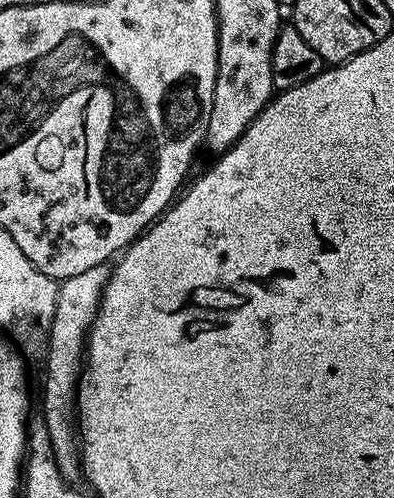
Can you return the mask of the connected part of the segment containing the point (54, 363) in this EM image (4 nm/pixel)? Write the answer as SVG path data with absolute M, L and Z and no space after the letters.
M109 265L88 268L76 276L68 276L58 282L56 308L50 321L46 340L46 379L42 382L42 414L40 421L48 428L52 440L52 452L60 472L68 480L80 474L80 442L76 437L76 403L78 401L78 377L82 375L82 363L86 353L86 339L98 312L98 303L110 278Z

